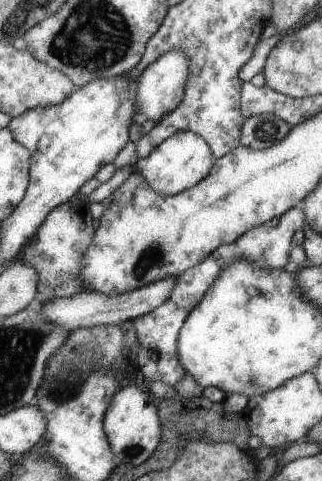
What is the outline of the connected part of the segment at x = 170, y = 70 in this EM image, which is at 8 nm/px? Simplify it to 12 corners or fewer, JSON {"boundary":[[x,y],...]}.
{"boundary":[[171,50],[137,80],[138,114],[158,122],[185,95],[190,57]]}

